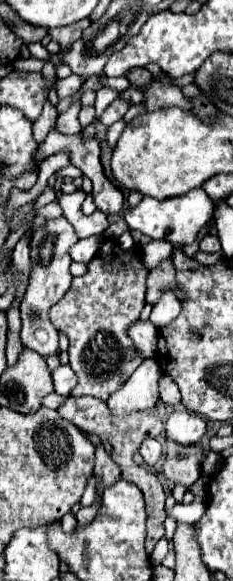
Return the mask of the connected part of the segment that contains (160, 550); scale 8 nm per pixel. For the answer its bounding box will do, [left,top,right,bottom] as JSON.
[151,537,169,565]

